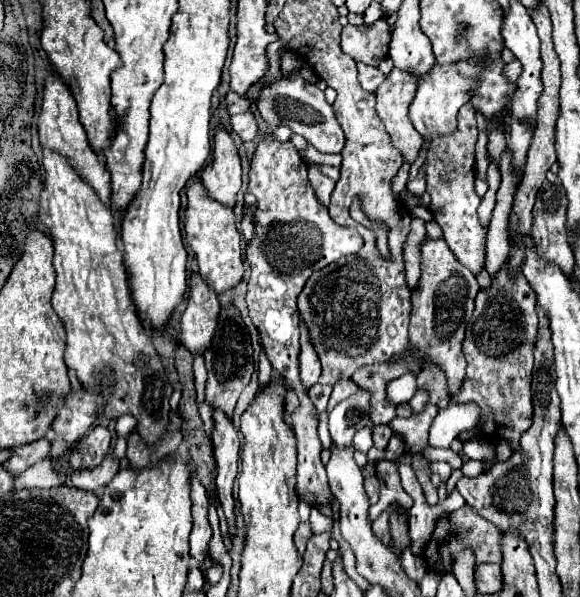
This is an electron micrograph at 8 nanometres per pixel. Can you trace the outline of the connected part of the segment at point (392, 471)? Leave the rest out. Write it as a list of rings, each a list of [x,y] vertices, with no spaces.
[[[383,460],[377,464],[376,474],[380,480],[380,497],[375,505],[369,508],[369,519],[373,522],[392,502],[399,503],[409,510],[413,505],[412,498],[401,486],[401,479],[395,461]]]

